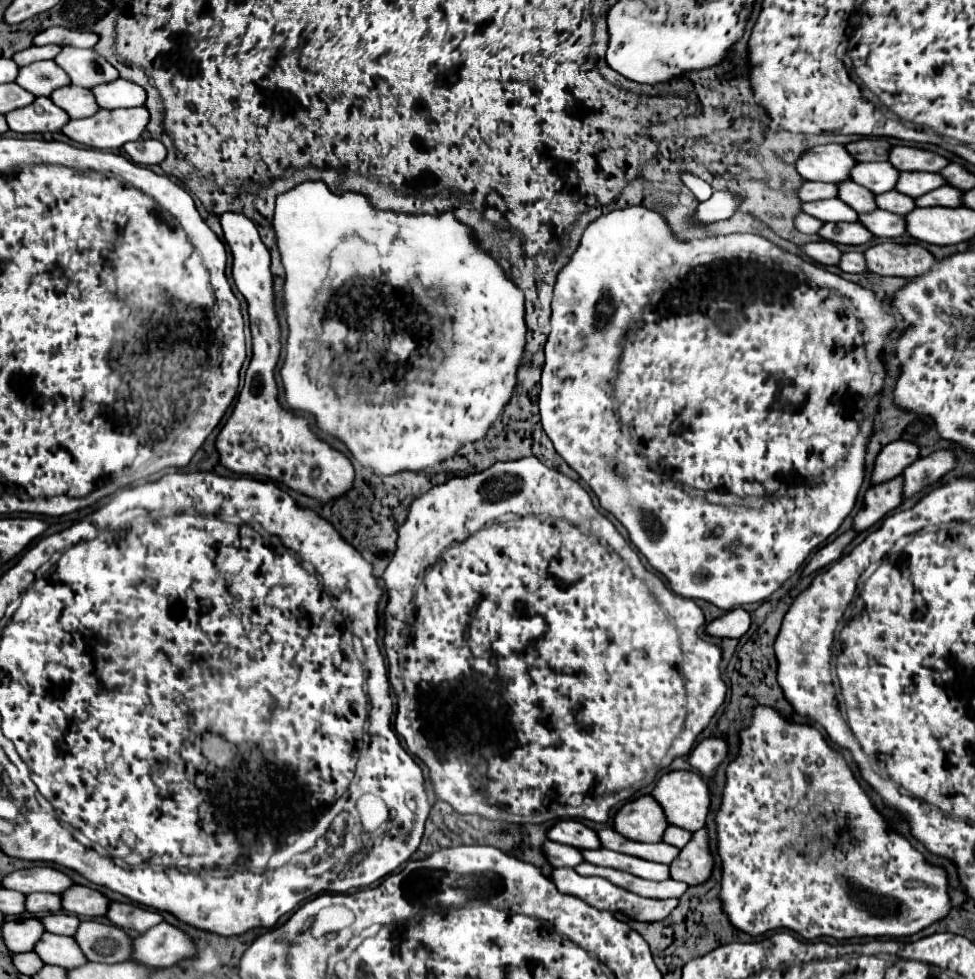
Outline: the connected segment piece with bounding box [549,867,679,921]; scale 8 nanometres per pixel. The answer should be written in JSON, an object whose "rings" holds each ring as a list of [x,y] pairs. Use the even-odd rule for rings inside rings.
{"rings":[[[561,867],[561,869],[551,869],[551,875],[549,879],[553,879],[555,887],[561,891],[561,893],[569,893],[569,895],[575,895],[575,897],[581,897],[583,901],[587,901],[589,905],[597,907],[597,909],[607,909],[611,913],[623,913],[627,915],[629,919],[635,919],[635,921],[661,921],[665,919],[675,907],[677,907],[677,899],[647,899],[647,897],[641,897],[641,895],[635,895],[635,893],[629,893],[617,885],[611,885],[607,879],[601,879],[601,877],[581,877],[577,875],[573,869],[569,867]]]}

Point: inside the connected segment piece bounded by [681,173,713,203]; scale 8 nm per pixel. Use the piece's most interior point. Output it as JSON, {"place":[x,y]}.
{"place":[701,190]}

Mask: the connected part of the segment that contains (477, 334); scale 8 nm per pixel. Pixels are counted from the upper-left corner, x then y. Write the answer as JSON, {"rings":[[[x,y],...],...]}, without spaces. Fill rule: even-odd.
{"rings":[[[305,181],[305,183],[301,183],[301,185],[297,185],[295,189],[291,189],[291,191],[287,191],[287,193],[283,193],[283,195],[279,195],[277,197],[277,207],[275,207],[275,217],[273,217],[273,227],[275,227],[275,233],[277,233],[277,247],[279,247],[279,253],[281,253],[281,261],[283,261],[283,267],[285,267],[285,271],[287,271],[287,279],[285,279],[285,313],[287,313],[287,321],[289,321],[289,341],[287,341],[287,357],[285,357],[285,363],[283,363],[283,367],[281,367],[281,379],[283,379],[283,385],[285,385],[285,395],[287,395],[287,403],[289,403],[289,407],[291,409],[301,409],[301,411],[307,411],[307,413],[311,413],[311,415],[315,415],[315,419],[317,419],[317,425],[319,425],[319,429],[323,429],[323,431],[327,431],[329,435],[333,435],[333,437],[337,437],[337,439],[341,439],[345,445],[347,445],[347,449],[353,453],[353,457],[363,465],[363,467],[369,467],[369,469],[373,469],[375,473],[381,473],[381,475],[393,475],[393,473],[399,473],[399,471],[427,471],[427,469],[431,469],[435,463],[439,463],[439,461],[443,461],[443,459],[449,459],[449,457],[453,457],[465,443],[473,443],[473,441],[477,441],[477,439],[481,439],[481,437],[485,437],[485,433],[487,433],[487,429],[491,427],[491,423],[495,421],[495,417],[501,413],[501,409],[507,405],[507,401],[511,399],[511,393],[513,393],[513,389],[515,389],[515,383],[517,383],[517,379],[515,379],[515,373],[517,373],[517,367],[519,367],[521,359],[523,357],[525,351],[525,345],[527,343],[527,327],[525,327],[525,297],[523,297],[523,293],[517,289],[517,285],[513,283],[513,281],[509,281],[507,277],[505,277],[505,273],[503,273],[503,269],[499,267],[499,263],[491,257],[491,255],[487,255],[483,249],[479,249],[479,245],[477,245],[477,241],[475,241],[475,237],[471,235],[471,229],[469,227],[465,227],[463,223],[459,223],[455,217],[453,217],[453,213],[451,211],[447,211],[447,213],[441,213],[439,217],[437,215],[419,215],[419,217],[415,217],[415,215],[401,215],[401,213],[393,213],[393,211],[377,211],[373,205],[371,205],[371,201],[365,197],[365,195],[333,195],[329,189],[327,189],[327,185],[325,183],[321,183],[321,181]],[[447,271],[455,271],[455,277],[451,279],[451,277],[447,277]],[[427,293],[433,297],[433,299],[437,299],[439,303],[443,303],[445,307],[447,307],[447,317],[451,319],[451,323],[453,323],[453,345],[451,347],[447,347],[447,349],[443,349],[443,357],[441,357],[441,361],[439,361],[439,365],[433,365],[433,369],[429,371],[429,373],[423,373],[421,369],[415,369],[415,365],[413,365],[413,361],[415,361],[415,357],[419,355],[419,357],[427,357],[427,359],[431,359],[431,349],[425,349],[425,347],[421,347],[421,339],[419,339],[419,331],[423,329],[423,327],[431,327],[431,331],[433,331],[433,327],[439,327],[437,323],[437,315],[435,315],[435,303],[427,303]],[[331,319],[337,319],[339,323],[343,323],[347,329],[349,329],[349,339],[345,341],[345,347],[341,349],[341,351],[329,351],[329,349],[317,349],[317,345],[321,345],[321,341],[319,341],[319,337],[317,337],[317,327],[321,327],[325,321],[331,321]],[[399,333],[405,333],[405,335],[413,335],[415,337],[415,343],[417,343],[417,353],[415,353],[415,357],[413,359],[409,359],[409,363],[391,363],[389,359],[387,359],[387,347],[389,347],[389,341],[391,341],[391,337],[393,335],[399,335]]]}

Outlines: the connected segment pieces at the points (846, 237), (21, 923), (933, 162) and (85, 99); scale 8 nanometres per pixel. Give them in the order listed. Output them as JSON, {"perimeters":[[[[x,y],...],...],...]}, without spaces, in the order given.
{"perimeters":[[[[825,223],[817,235],[829,243],[841,245],[861,245],[873,239],[873,235],[861,223]]],[[[37,917],[9,919],[1,927],[1,937],[11,953],[23,953],[23,951],[33,951],[43,931],[45,929]]],[[[897,145],[889,151],[889,163],[897,167],[897,171],[927,171],[927,173],[939,173],[949,161],[937,153],[923,151],[917,147],[905,147]]],[[[65,85],[61,89],[55,89],[49,99],[57,107],[61,107],[71,119],[91,117],[99,111],[89,89],[83,89],[83,87],[77,87],[77,85]]]]}

